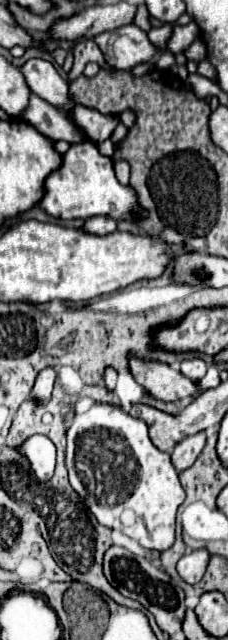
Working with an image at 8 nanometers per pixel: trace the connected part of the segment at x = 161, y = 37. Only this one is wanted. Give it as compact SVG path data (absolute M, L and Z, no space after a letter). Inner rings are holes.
M171 26L151 28L151 30L149 30L149 40L151 40L155 46L163 48L163 46L165 46L165 42L167 42L167 38L169 38L169 34L171 34Z

